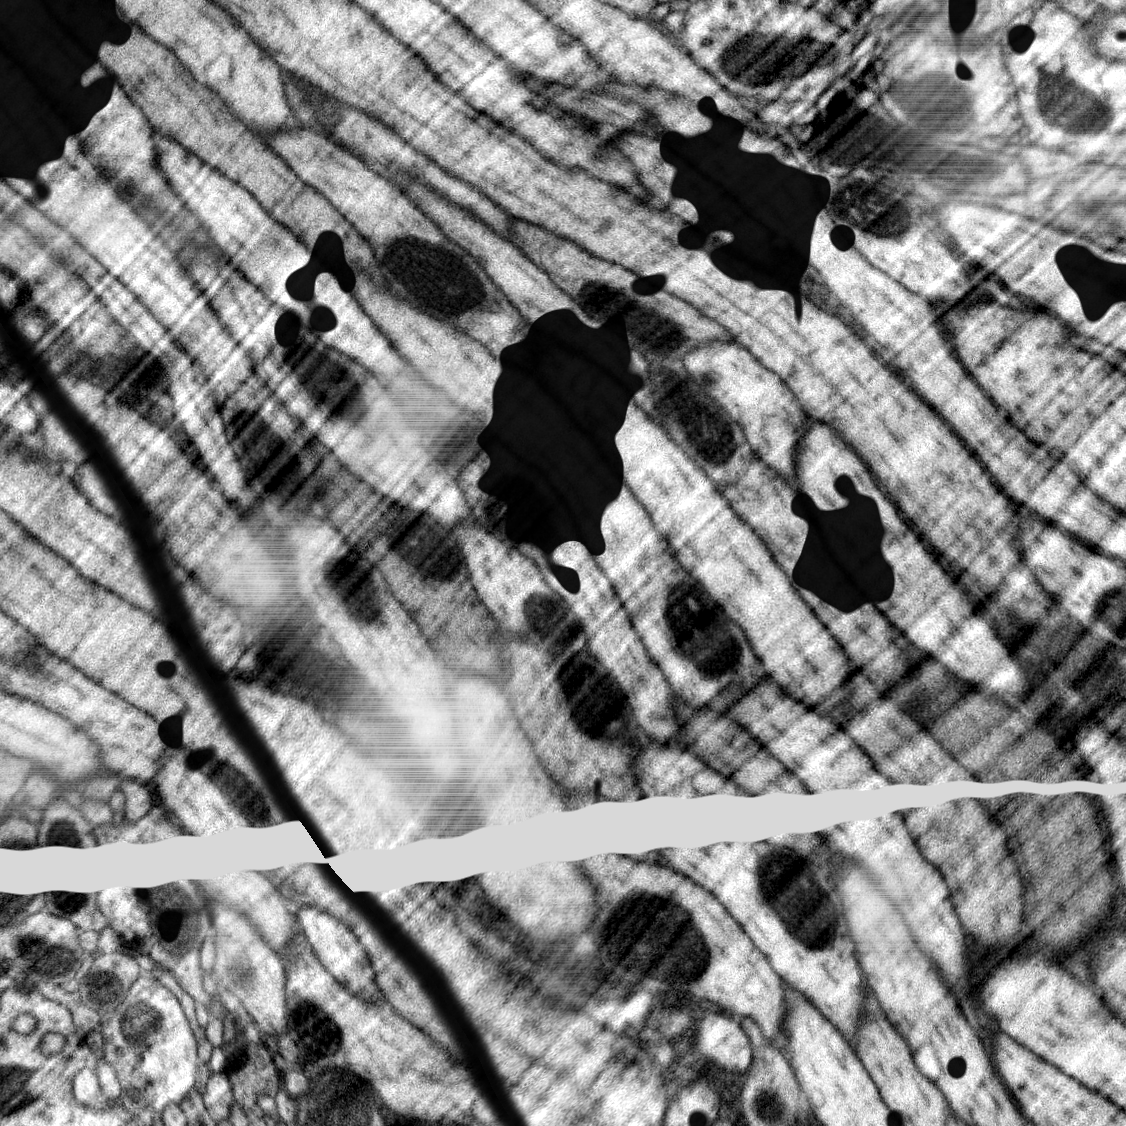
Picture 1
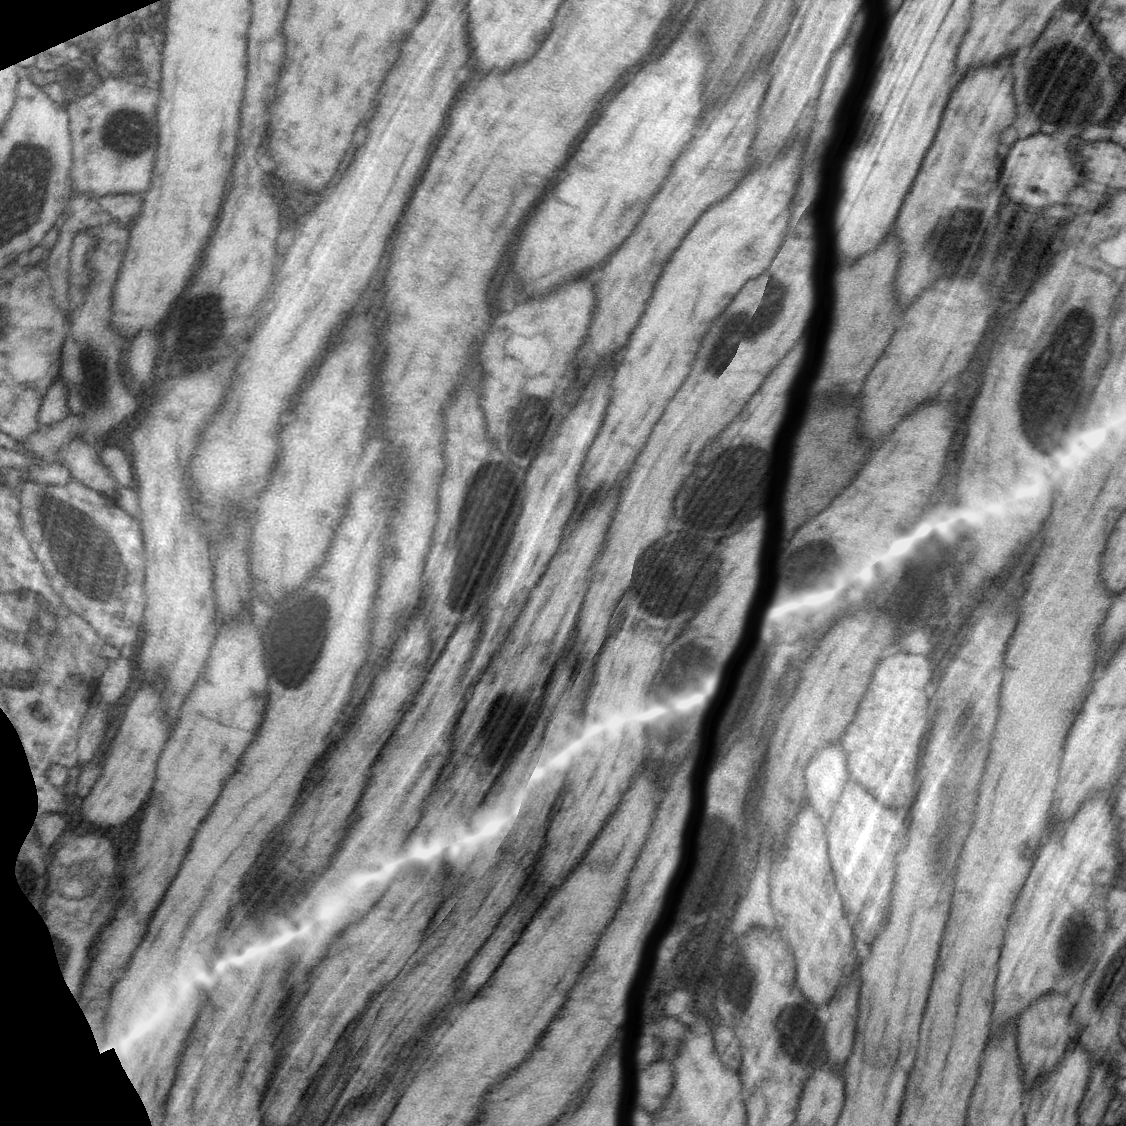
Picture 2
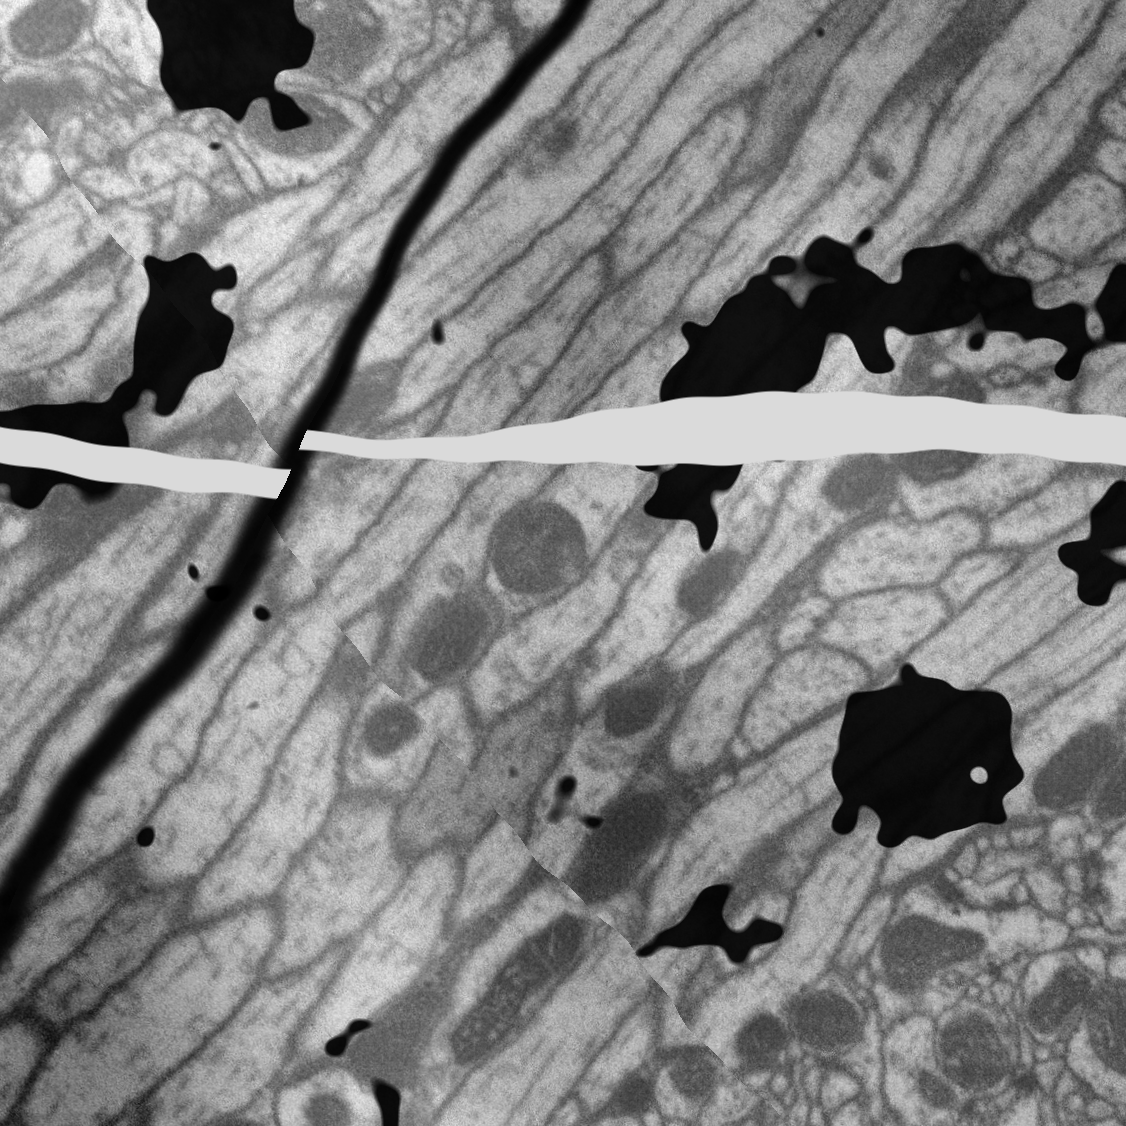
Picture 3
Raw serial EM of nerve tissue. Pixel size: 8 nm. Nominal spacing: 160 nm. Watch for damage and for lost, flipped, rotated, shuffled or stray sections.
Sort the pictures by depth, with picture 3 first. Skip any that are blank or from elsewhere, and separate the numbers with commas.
3, 2, 1

